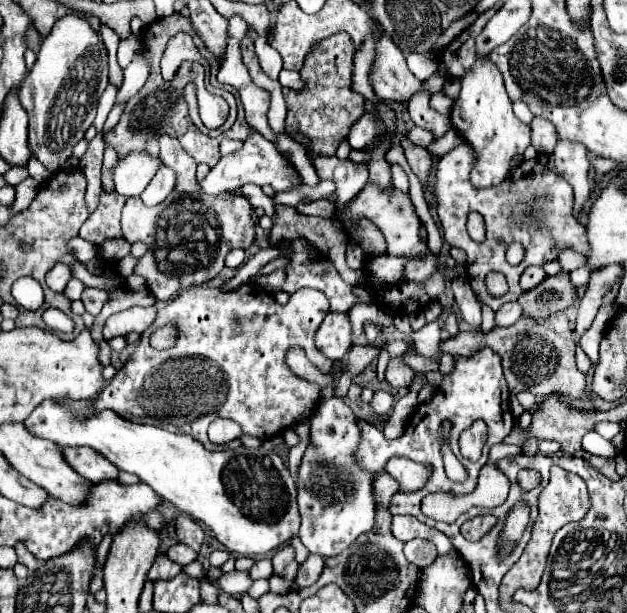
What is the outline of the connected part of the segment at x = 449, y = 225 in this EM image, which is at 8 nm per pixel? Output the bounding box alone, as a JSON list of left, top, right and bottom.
[433,143,589,311]

